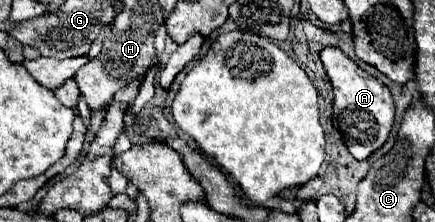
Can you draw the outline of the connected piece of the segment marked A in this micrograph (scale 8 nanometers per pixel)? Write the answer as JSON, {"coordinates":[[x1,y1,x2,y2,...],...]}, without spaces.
{"coordinates":[[327,46,321,50,321,62,333,86,333,126,343,134,343,140,357,160,365,160,369,154,379,150,391,132,395,104,389,88,359,68,341,48]]}

